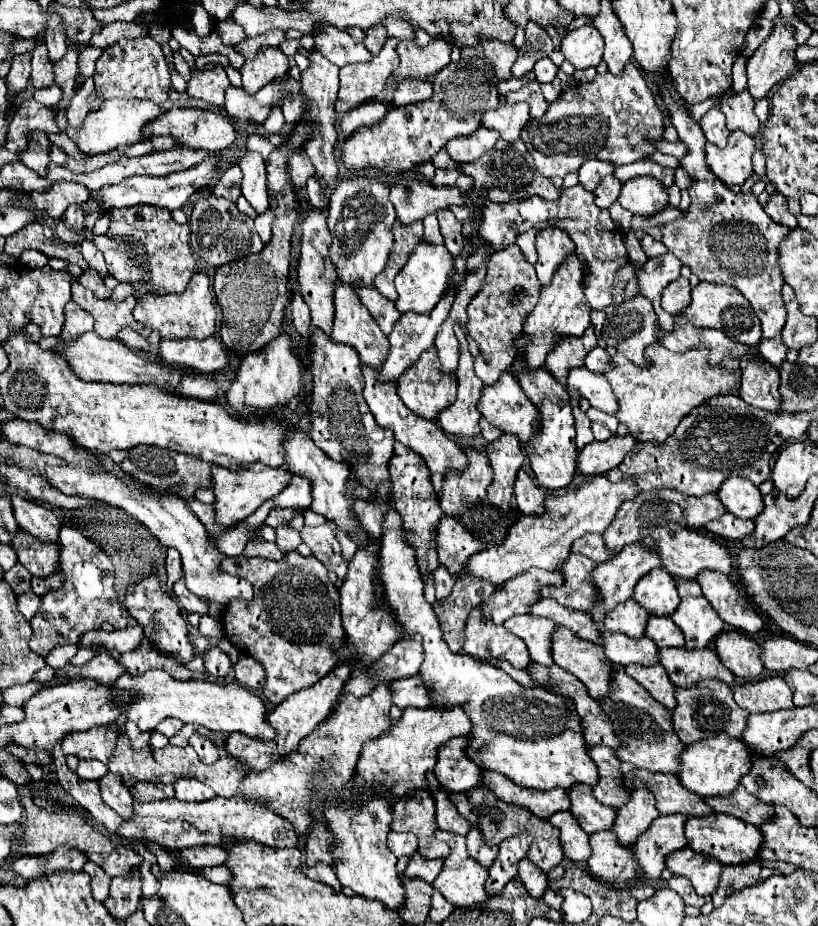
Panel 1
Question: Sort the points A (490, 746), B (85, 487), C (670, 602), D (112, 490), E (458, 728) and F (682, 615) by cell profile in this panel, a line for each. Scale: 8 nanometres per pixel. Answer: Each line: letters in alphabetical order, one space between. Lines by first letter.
A
B D
C
E
F

